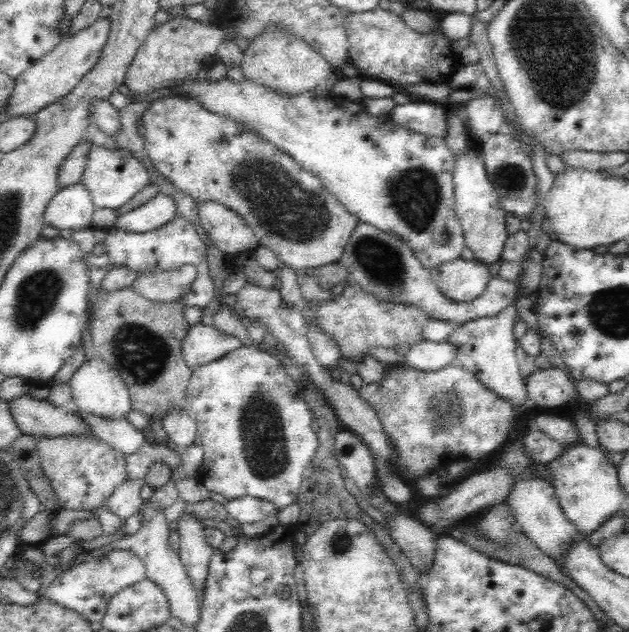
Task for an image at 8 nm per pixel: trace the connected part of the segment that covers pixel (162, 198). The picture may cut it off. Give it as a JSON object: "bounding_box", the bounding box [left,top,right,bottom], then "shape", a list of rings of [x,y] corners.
{"bounding_box":[114,192,176,233],"shape":[[[158,192],[144,205],[119,215],[114,227],[130,233],[146,233],[166,225],[176,215],[174,198]]]}

